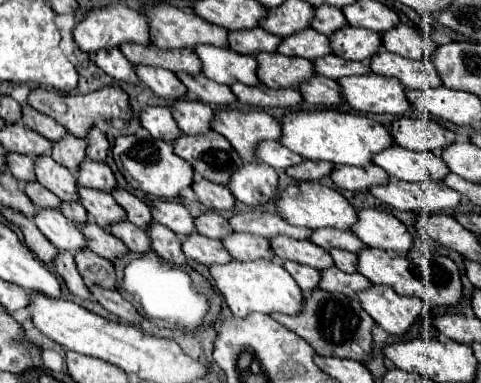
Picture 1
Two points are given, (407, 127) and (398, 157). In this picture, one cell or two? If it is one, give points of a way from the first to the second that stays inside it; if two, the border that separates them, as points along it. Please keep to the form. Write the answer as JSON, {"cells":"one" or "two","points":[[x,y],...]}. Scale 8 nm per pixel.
{"cells":"two","points":[[395,144],[398,144],[398,146],[401,146],[402,148],[408,150],[433,152],[437,155],[441,155]]}

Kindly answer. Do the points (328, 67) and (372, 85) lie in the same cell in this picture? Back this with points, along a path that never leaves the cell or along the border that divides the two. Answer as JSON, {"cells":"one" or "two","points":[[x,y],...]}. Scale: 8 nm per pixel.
{"cells":"two","points":[[338,81],[347,77],[370,75],[373,73]]}

